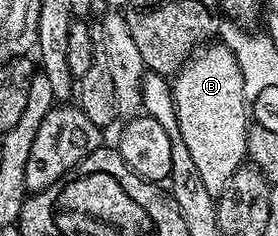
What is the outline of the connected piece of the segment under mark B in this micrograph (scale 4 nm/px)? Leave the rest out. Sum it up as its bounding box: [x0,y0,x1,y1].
[171,43,251,199]

